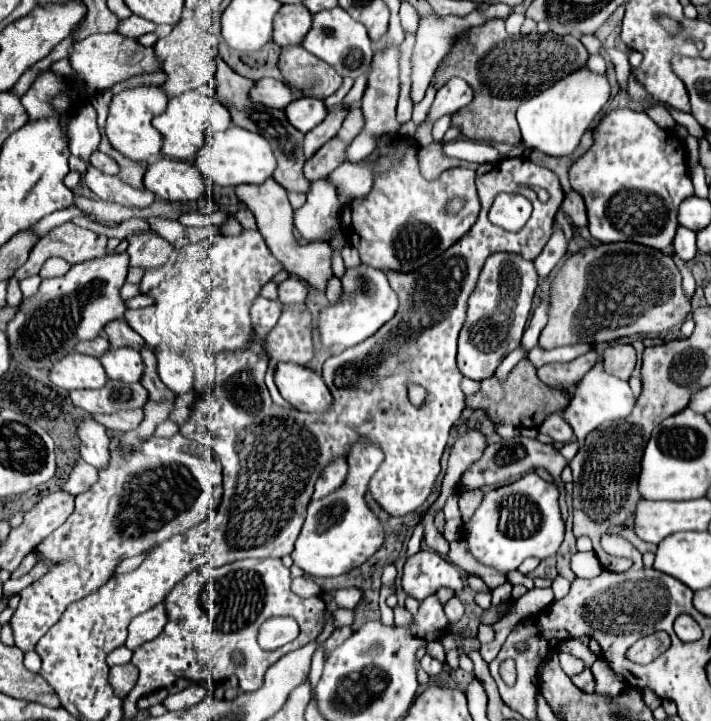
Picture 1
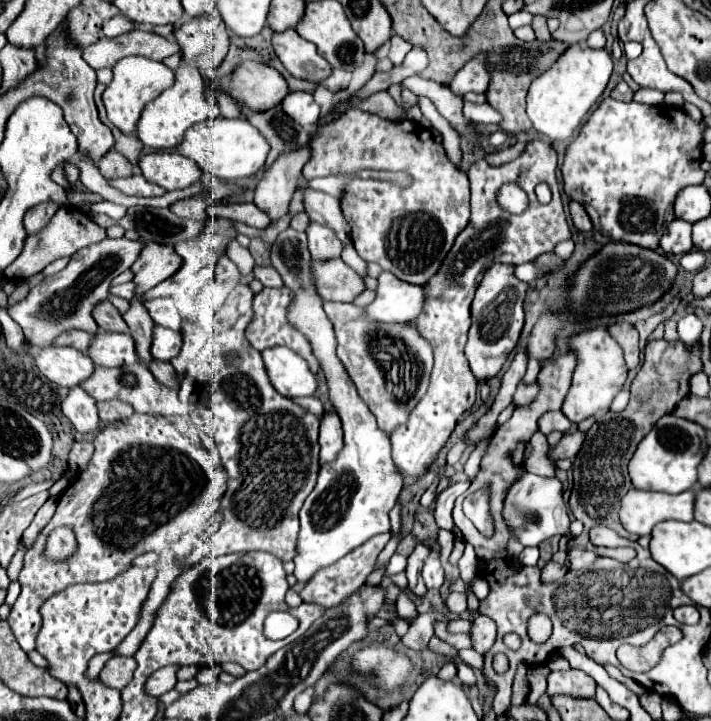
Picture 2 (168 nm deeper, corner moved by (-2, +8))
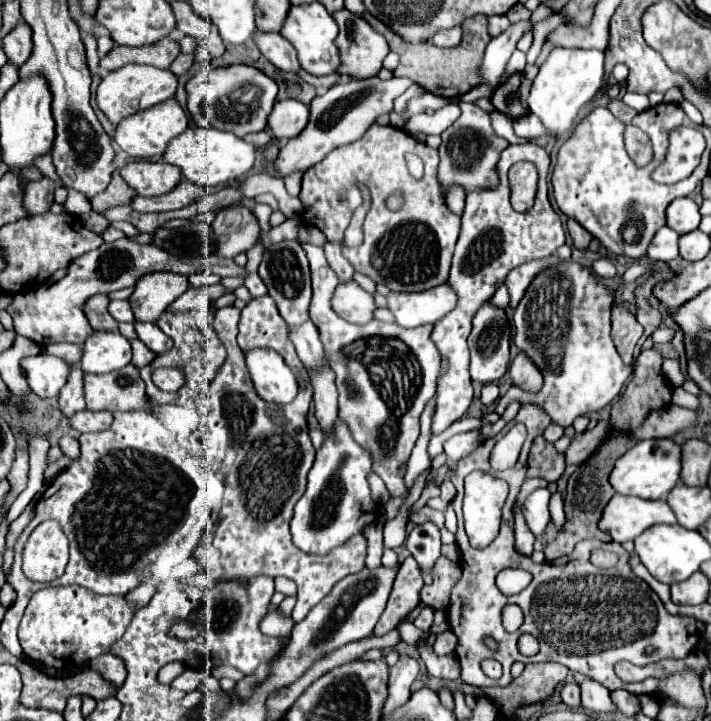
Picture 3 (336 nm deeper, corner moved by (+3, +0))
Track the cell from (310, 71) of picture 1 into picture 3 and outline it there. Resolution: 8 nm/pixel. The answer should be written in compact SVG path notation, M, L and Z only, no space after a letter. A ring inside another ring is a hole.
M254 33L254 43L260 49L260 53L274 63L282 71L296 73L300 69L300 63L296 59L296 49L290 41L286 41L280 33Z

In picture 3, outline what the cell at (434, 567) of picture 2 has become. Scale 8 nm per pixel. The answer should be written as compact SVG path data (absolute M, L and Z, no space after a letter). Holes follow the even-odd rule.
M432 521L416 525L406 539L406 547L422 569L432 569L440 557L440 529Z

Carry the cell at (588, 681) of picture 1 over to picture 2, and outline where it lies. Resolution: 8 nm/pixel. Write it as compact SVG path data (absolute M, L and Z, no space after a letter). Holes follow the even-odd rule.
M569 669L569 671L551 671L547 675L547 693L563 693L573 697L595 697L597 683L583 671Z

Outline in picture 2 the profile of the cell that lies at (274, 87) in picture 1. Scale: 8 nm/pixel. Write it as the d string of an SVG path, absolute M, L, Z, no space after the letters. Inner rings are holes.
M257 61L241 63L231 77L233 79L227 87L227 93L235 101L241 99L247 107L255 111L277 107L289 93L289 87L283 75L277 69Z

